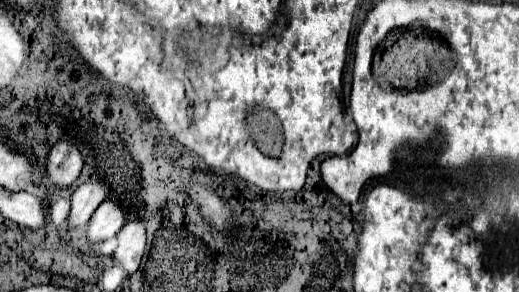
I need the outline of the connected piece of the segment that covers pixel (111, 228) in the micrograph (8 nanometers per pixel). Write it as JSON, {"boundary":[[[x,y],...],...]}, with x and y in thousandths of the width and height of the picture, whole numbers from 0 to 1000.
{"boundary":[[[202,685],[191,719],[171,753],[168,781],[168,829],[179,842],[187,829],[202,829],[218,815],[241,767],[241,719],[225,692]]]}

